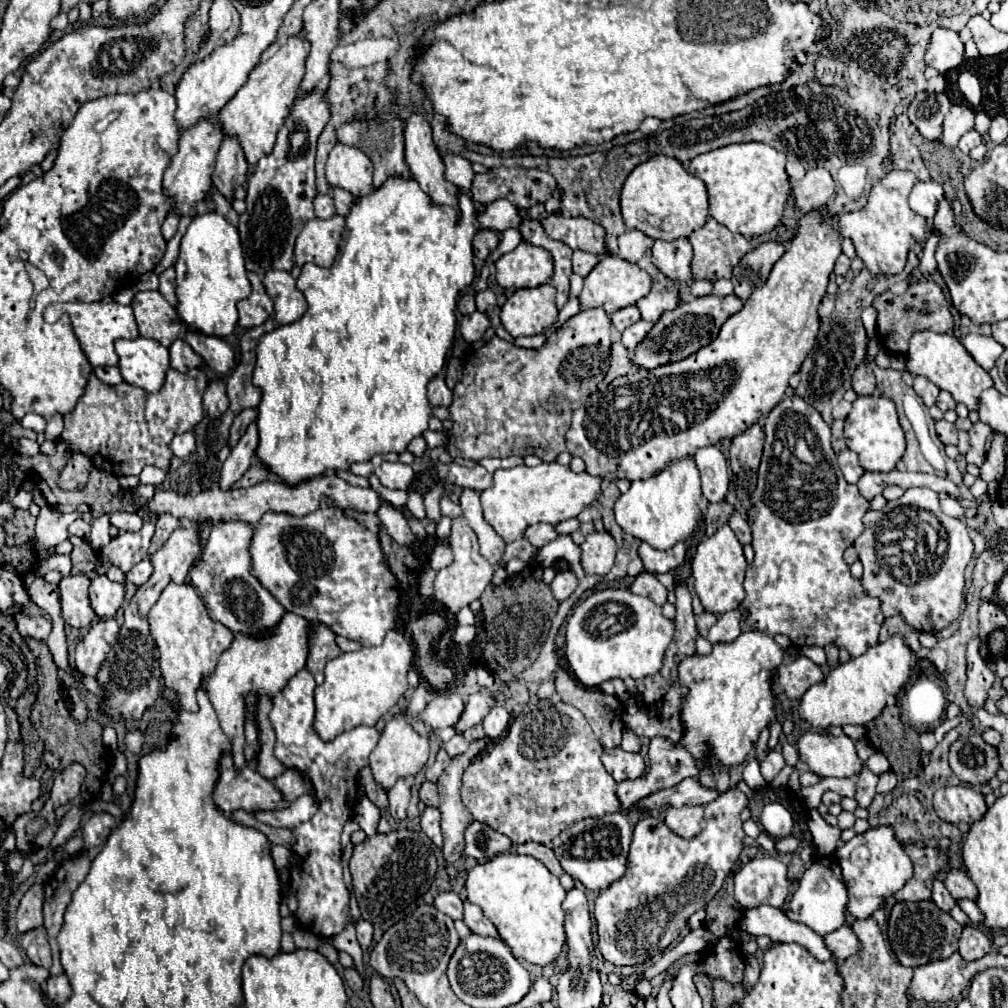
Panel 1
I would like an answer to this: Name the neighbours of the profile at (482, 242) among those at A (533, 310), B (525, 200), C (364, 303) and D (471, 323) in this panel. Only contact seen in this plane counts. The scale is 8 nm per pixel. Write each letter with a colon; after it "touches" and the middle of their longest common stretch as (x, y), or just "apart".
A: apart
B: apart
C: touches (471, 245)
D: apart

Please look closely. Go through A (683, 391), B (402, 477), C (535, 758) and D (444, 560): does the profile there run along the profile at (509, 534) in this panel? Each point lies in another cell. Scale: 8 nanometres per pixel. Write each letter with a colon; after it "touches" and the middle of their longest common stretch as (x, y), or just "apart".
A: touches (594, 475)
B: apart
C: apart
D: apart

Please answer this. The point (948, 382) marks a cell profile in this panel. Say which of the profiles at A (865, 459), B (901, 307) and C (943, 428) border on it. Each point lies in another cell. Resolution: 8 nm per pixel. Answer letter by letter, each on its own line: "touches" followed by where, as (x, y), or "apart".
A: apart
B: touches (924, 329)
C: apart

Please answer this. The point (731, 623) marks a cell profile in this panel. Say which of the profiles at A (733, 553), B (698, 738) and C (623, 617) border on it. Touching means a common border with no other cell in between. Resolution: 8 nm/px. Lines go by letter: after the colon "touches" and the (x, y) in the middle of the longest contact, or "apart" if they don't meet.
A: touches (728, 611)
B: touches (728, 640)
C: apart

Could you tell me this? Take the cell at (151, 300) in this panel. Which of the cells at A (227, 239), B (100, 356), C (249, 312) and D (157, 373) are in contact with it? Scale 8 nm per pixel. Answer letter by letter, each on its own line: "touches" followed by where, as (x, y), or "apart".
A: touches (178, 317)
B: touches (135, 319)
C: apart
D: touches (156, 341)

